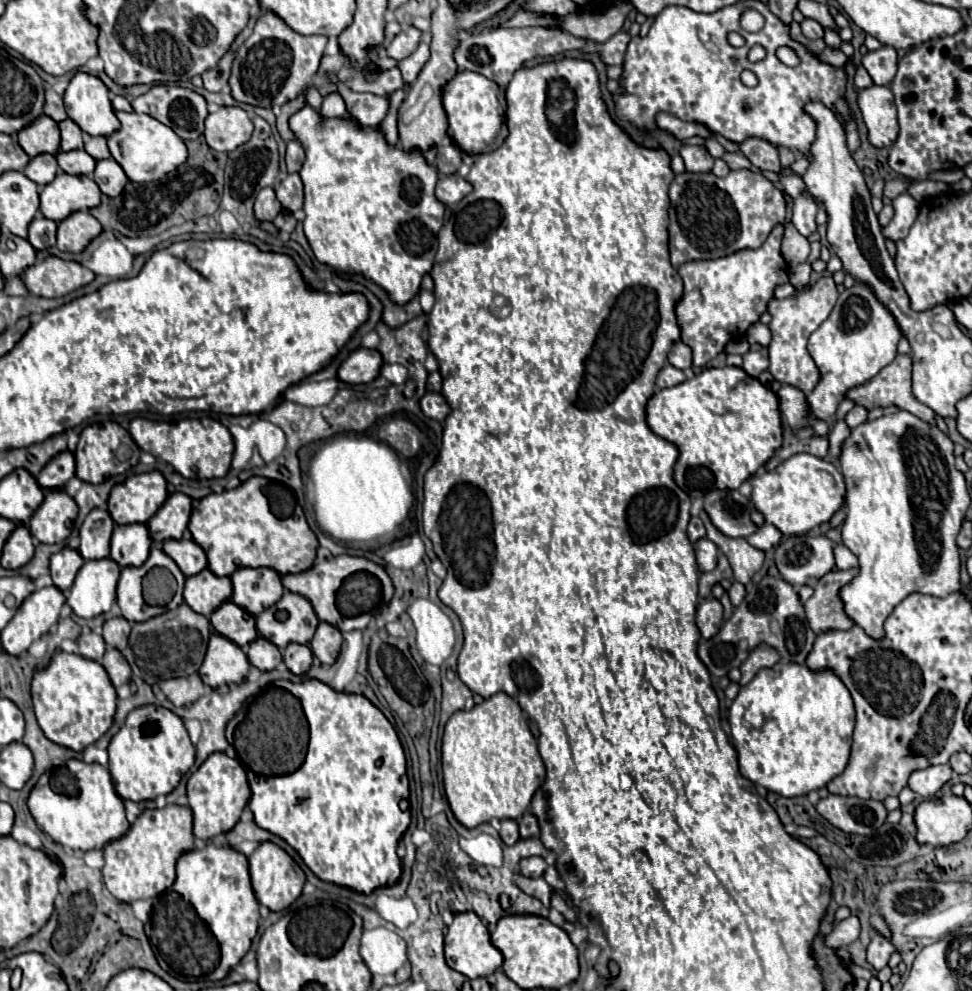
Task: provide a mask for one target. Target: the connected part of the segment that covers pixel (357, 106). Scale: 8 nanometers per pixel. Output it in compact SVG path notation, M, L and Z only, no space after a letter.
M327 73L329 82L337 85L337 90L345 98L347 112L357 118L361 124L367 126L377 126L389 112L389 98L377 96L377 94L359 94L353 92L345 82L340 82L333 73Z

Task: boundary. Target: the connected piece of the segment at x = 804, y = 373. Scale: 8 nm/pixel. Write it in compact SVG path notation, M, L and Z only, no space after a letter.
M821 276L819 282L815 282L811 286L811 290L801 292L793 298L785 298L785 300L773 298L769 302L769 308L767 308L767 312L771 314L769 330L773 334L773 340L769 344L769 360L771 360L769 372L773 374L775 380L779 380L781 384L797 386L807 394L817 386L821 376L819 376L819 370L817 370L813 358L807 352L807 338L831 314L835 302L837 302L837 296L839 296L839 292L833 282L833 276Z

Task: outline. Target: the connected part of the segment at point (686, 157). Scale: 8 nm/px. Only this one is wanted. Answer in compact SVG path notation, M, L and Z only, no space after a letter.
M683 146L679 154L685 162L687 172L693 172L693 174L711 172L711 168L713 168L711 154L707 154L707 150L703 150L701 146Z

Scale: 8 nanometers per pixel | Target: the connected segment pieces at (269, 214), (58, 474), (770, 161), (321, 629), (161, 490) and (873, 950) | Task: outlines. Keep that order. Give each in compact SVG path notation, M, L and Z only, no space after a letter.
M263 188L255 198L255 218L257 220L273 220L281 212L281 204L275 198L273 188Z
M59 452L57 456L53 456L45 466L43 470L39 472L37 476L37 482L43 486L43 488L49 488L49 490L59 490L67 484L67 480L75 476L75 458L71 452Z
M749 138L745 142L739 144L741 152L751 160L753 166L761 168L761 170L773 170L773 172L781 172L779 166L779 152L775 146L759 140L759 138Z
M319 622L317 626L317 632L313 636L313 640L309 642L313 654L323 662L323 664L333 664L339 656L339 650L341 650L341 632L327 624L327 622Z
M159 470L133 474L109 494L109 514L117 524L147 522L167 500L167 482Z
M873 932L871 944L867 948L869 964L873 964L875 970L881 970L883 966L887 966L887 960L893 952L895 952L895 946L891 944L891 940L887 936L881 936L879 932Z

